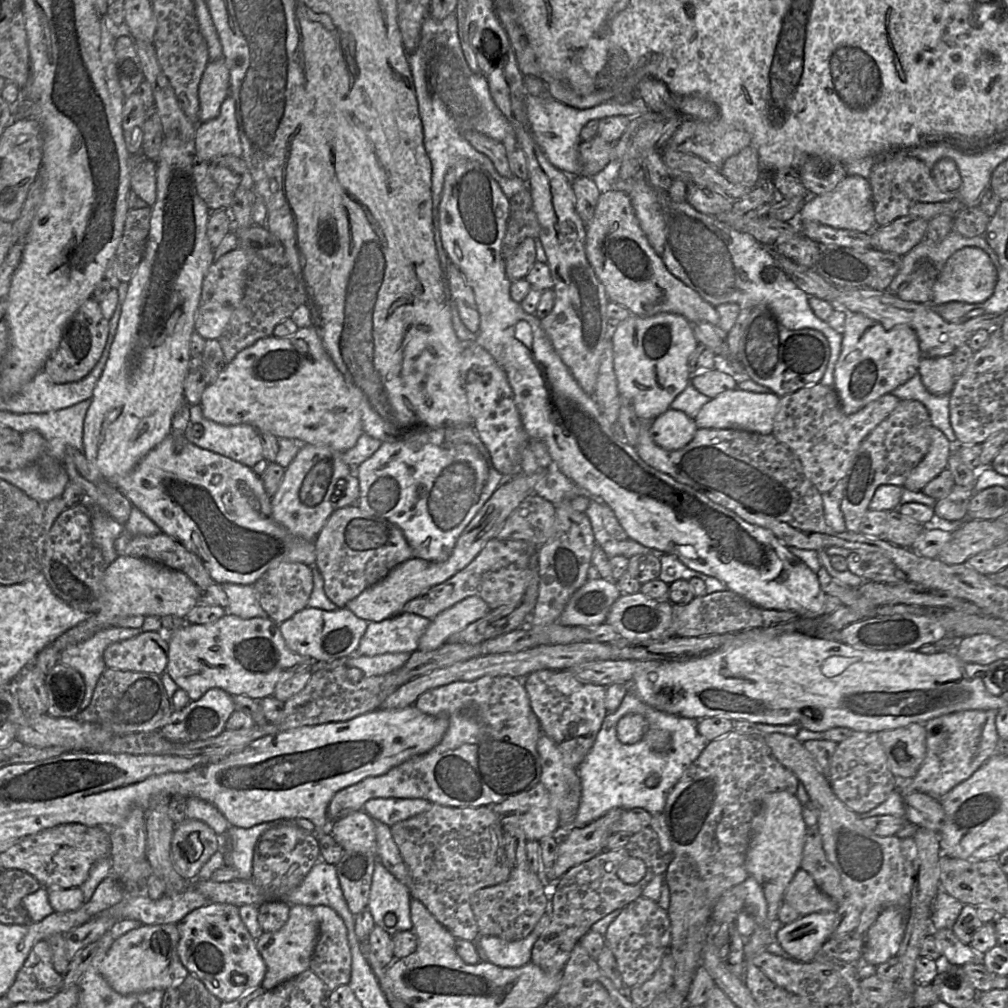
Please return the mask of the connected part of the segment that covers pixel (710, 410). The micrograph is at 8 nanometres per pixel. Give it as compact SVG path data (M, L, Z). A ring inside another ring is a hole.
M740 388L722 392L701 407L694 418L698 429L738 429L771 434L780 397L772 392L756 393Z

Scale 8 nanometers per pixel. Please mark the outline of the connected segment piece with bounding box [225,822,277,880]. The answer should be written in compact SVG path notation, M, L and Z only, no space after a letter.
M263 822L250 828L229 827L225 834L225 865L237 871L238 880L251 879L255 845L259 837L276 823Z

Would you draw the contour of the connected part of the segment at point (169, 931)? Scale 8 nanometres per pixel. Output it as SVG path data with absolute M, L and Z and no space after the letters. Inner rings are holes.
M143 924L115 939L101 964L101 974L122 995L167 990L190 974L178 956L179 939L176 924Z

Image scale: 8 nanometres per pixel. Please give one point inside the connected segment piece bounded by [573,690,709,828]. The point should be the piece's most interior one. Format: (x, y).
(613, 775)

